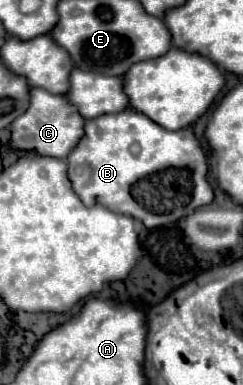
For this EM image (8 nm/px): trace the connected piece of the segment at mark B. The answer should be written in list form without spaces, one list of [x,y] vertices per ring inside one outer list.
[[[133,109],[85,121],[85,135],[69,153],[67,165],[67,175],[73,185],[73,191],[87,207],[103,205],[109,211],[129,215],[141,221],[145,227],[161,227],[175,223],[181,217],[193,213],[197,207],[209,205],[213,201],[213,189],[207,183],[207,157],[195,135],[185,129],[167,131]]]

